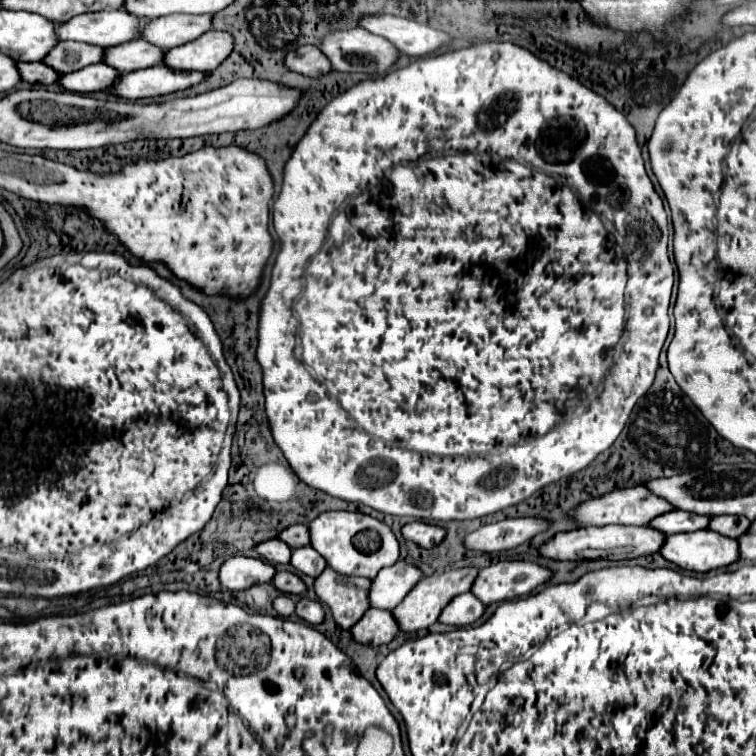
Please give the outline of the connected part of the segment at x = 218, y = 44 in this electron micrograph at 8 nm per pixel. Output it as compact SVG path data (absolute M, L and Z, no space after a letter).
M207 31L199 39L173 47L165 51L163 65L177 71L201 71L211 73L217 65L227 59L233 49L233 39L229 33Z

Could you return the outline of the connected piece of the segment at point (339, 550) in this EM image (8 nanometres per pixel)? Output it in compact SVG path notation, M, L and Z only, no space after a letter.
M327 511L309 523L311 547L323 555L327 565L341 575L361 575L375 579L379 569L393 565L399 559L399 541L393 531L361 511Z

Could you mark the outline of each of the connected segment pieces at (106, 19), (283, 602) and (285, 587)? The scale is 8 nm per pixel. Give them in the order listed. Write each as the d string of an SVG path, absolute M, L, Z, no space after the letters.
M101 11L99 15L77 15L75 19L71 19L71 23L61 23L57 27L59 27L59 41L81 41L97 47L121 45L139 35L139 19L125 11Z
M279 595L279 597L273 601L273 609L275 609L281 617L289 617L289 615L293 615L293 611L295 611L295 599L293 599L293 597L287 597L287 595Z
M277 571L271 585L275 589L283 591L283 593L293 593L293 595L303 595L305 593L305 583L297 575L293 575L289 571Z

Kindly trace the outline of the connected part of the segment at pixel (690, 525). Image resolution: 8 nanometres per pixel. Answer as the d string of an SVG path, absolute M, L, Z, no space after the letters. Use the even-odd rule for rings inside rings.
M669 511L667 515L661 515L659 519L653 519L649 527L655 527L663 531L663 535L673 535L673 533L685 533L685 531L699 531L705 529L709 523L709 517L703 515L691 515L687 511Z

